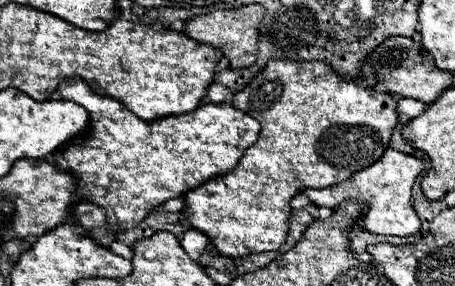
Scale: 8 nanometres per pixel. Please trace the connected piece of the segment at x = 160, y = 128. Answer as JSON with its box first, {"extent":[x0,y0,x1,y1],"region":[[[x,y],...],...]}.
{"extent":[55,77,261,231],"region":[[[67,77],[61,81],[59,89],[63,99],[77,101],[89,111],[91,119],[91,131],[85,139],[75,139],[71,145],[67,145],[63,151],[55,155],[55,165],[59,169],[65,169],[77,177],[79,185],[79,197],[83,201],[99,203],[107,211],[109,227],[115,231],[127,231],[137,227],[153,209],[163,205],[165,201],[173,197],[181,197],[183,193],[203,185],[211,177],[223,177],[229,173],[237,161],[243,157],[247,147],[251,147],[259,139],[261,125],[251,115],[235,109],[233,105],[199,105],[195,111],[183,113],[183,115],[171,115],[157,121],[143,121],[135,113],[131,113],[123,103],[111,97],[97,95],[91,91],[91,87],[79,79],[79,77]]]}

